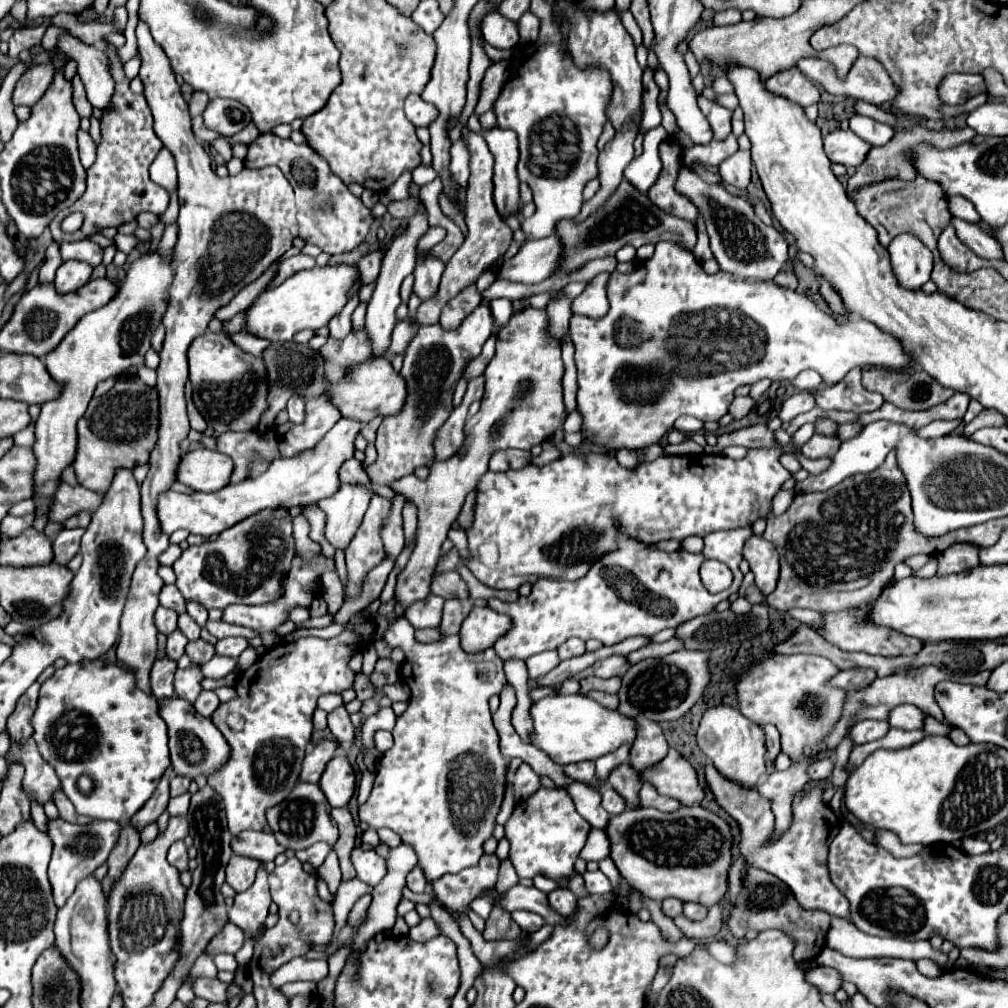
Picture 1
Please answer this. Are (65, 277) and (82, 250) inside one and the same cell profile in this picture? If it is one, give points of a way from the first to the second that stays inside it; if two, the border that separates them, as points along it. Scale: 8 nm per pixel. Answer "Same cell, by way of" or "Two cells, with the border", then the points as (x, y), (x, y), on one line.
Two cells, with the border (63, 262), (67, 260), (78, 260), (93, 265), (94, 267)

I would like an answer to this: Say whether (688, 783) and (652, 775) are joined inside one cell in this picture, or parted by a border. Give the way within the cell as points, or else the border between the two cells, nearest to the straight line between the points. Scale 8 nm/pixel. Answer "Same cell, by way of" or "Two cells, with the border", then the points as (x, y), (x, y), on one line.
Same cell, by way of (670, 779)

